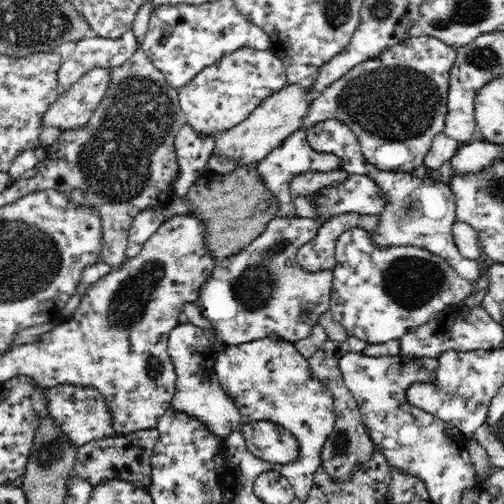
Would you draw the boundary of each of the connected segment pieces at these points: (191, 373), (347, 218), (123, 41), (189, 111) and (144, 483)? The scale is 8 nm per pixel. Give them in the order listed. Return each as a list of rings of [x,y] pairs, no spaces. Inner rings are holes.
[[[190,322],[180,323],[170,332],[167,348],[177,375],[171,406],[180,412],[200,418],[224,442],[234,430],[239,430],[240,411],[236,408],[230,395],[222,388],[215,372],[219,353],[216,346],[210,342],[206,331]]]
[[[350,212],[346,215],[336,215],[325,221],[318,234],[309,243],[301,246],[297,252],[298,264],[308,272],[318,270],[333,270],[336,264],[335,244],[342,232],[358,227],[360,214]]]
[[[133,29],[117,39],[89,35],[77,41],[75,51],[58,68],[58,88],[64,92],[91,68],[110,68],[124,64],[134,54],[141,38]]]
[[[239,48],[220,58],[214,65],[202,69],[185,87],[179,89],[179,105],[190,127],[198,133],[210,133],[217,138],[222,131],[240,124],[260,103],[282,90],[287,84],[284,63],[269,48]]]
[[[156,429],[137,431],[120,435],[114,439],[94,440],[78,447],[73,472],[77,477],[89,481],[94,488],[100,481],[114,479],[125,480],[138,488],[148,489],[152,484],[151,457],[158,444],[159,433]]]

